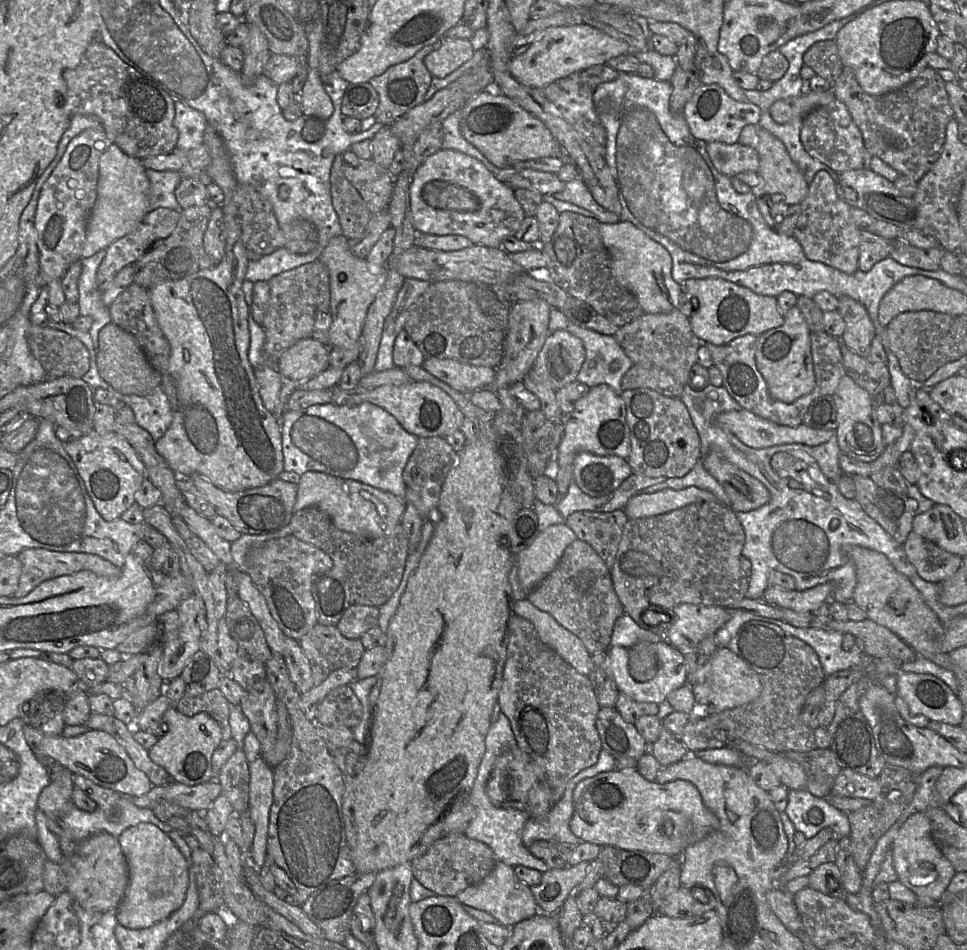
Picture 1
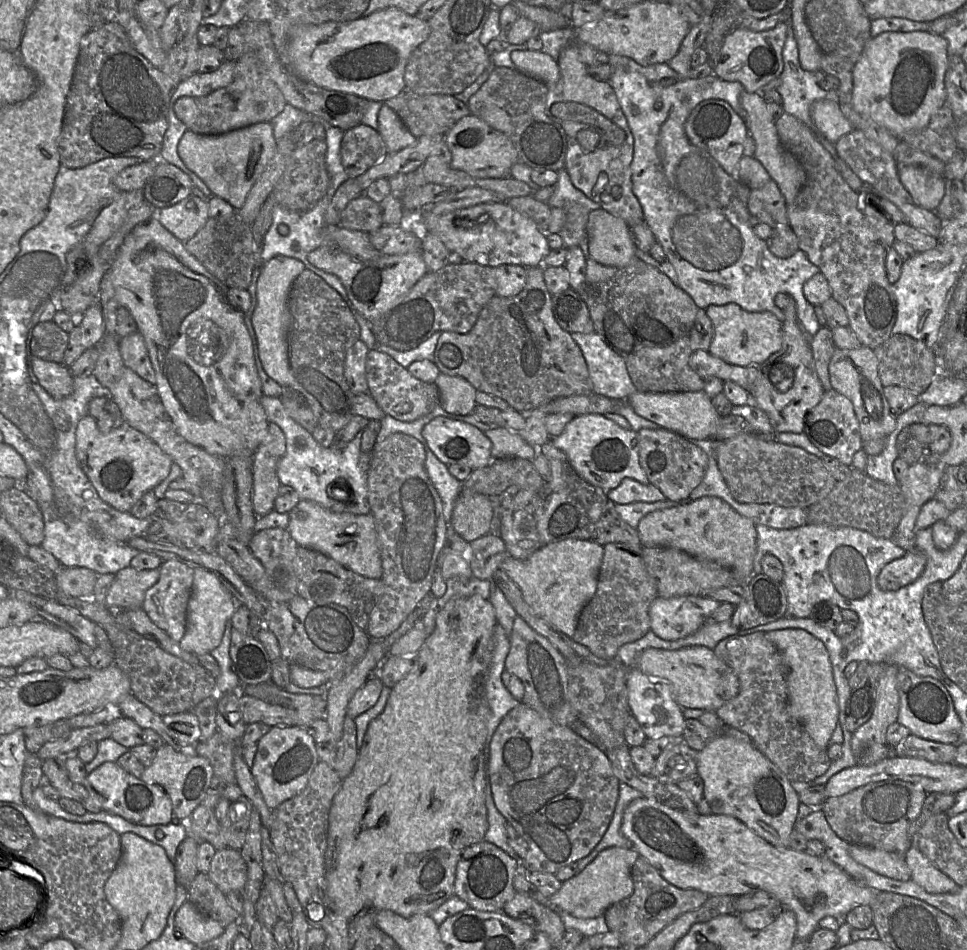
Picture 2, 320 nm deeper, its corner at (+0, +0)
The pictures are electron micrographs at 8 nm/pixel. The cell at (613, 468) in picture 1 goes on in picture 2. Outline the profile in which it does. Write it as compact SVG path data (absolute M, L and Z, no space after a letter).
M624 478L620 485L607 492L611 502L616 504L629 504L633 502L657 502L667 498L653 484L644 485L632 478Z

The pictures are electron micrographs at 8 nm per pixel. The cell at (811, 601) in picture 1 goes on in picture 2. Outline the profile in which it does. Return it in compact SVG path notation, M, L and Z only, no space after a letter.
M917 550L908 551L882 568L877 577L877 584L885 591L898 590L917 580L923 573L926 562L923 553Z

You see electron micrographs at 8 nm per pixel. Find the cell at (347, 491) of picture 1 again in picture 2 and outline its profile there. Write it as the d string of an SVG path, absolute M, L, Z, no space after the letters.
M300 500L288 513L287 530L298 546L321 552L349 570L367 578L381 579L380 547L372 513L332 512L310 500Z

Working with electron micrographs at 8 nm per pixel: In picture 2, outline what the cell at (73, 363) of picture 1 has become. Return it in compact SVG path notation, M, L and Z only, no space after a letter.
M40 321L32 330L31 355L47 361L63 363L68 340L68 333L54 321Z

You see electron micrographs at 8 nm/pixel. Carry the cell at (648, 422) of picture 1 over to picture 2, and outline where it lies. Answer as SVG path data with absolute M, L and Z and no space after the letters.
M643 428L637 433L639 462L650 483L669 500L680 501L688 498L705 475L708 466L707 454L686 437L665 428Z

